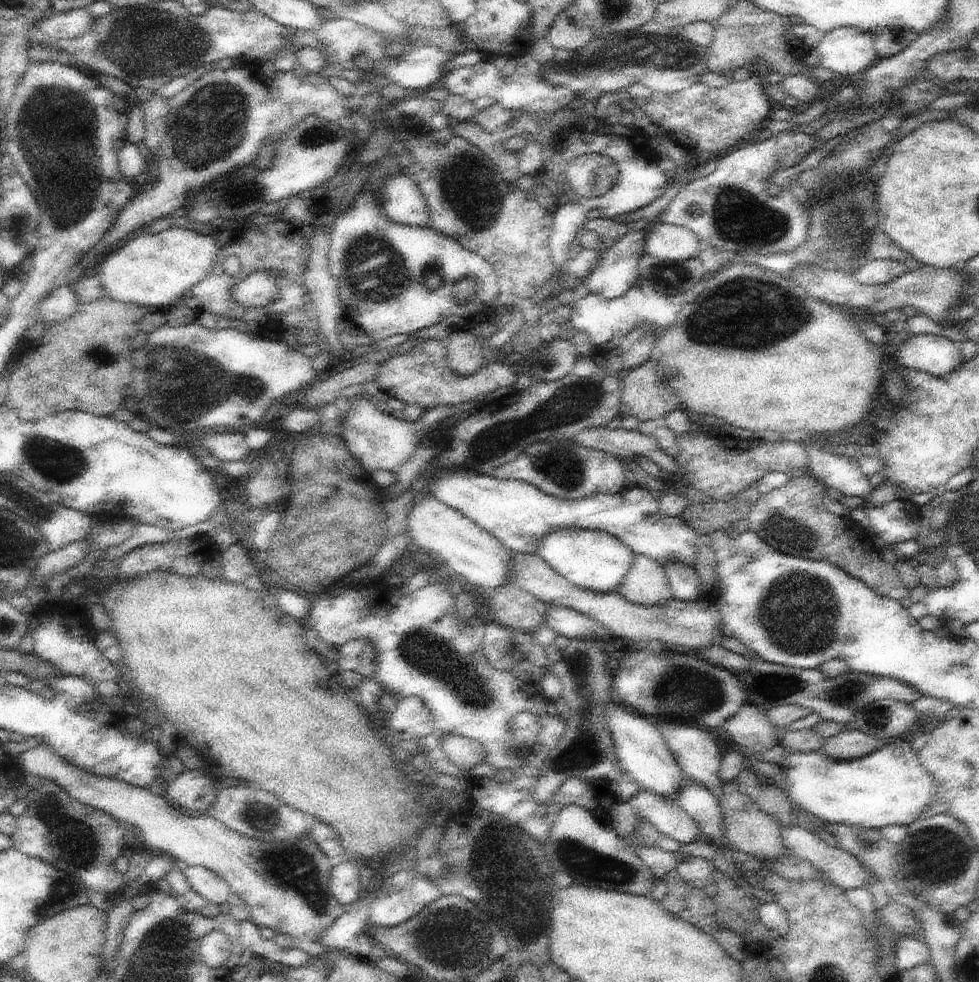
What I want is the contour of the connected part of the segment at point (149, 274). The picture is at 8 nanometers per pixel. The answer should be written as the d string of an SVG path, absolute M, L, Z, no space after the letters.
M175 226L159 233L149 233L143 228L98 264L100 268L97 277L102 283L103 294L151 310L160 310L162 305L174 304L181 296L189 295L189 290L208 276L220 250L218 240L220 238L213 234L202 235Z

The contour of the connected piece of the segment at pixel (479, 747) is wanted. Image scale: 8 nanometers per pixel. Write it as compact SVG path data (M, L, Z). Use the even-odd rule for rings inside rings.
M452 734L444 741L438 740L436 744L442 748L456 766L461 769L470 770L486 760L486 747L476 739L463 737L462 735Z

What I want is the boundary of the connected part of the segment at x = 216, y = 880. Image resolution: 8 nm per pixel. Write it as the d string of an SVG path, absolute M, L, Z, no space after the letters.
M190 865L183 870L192 890L216 904L223 904L233 895L230 884L217 872L200 865Z

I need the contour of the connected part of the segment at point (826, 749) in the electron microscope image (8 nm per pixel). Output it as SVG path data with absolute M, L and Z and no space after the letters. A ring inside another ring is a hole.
M848 729L829 738L821 748L823 753L840 760L854 760L877 751L886 741L858 729Z

